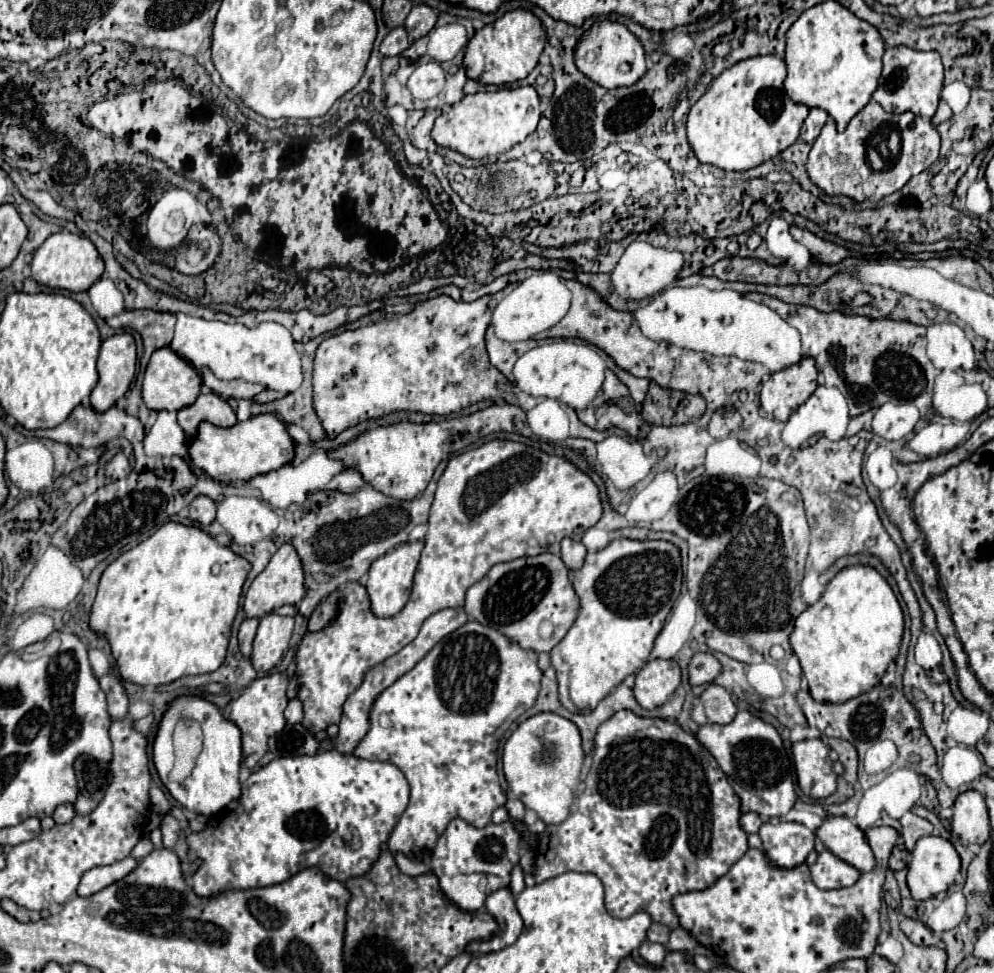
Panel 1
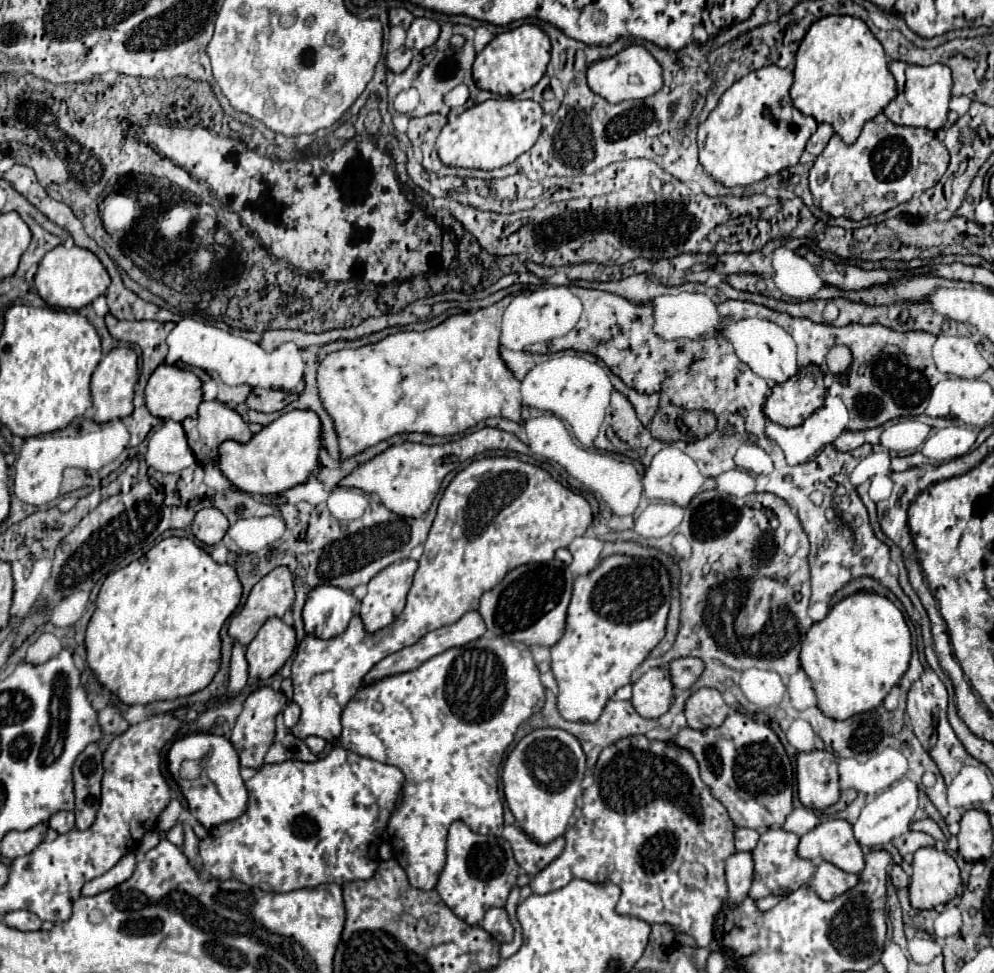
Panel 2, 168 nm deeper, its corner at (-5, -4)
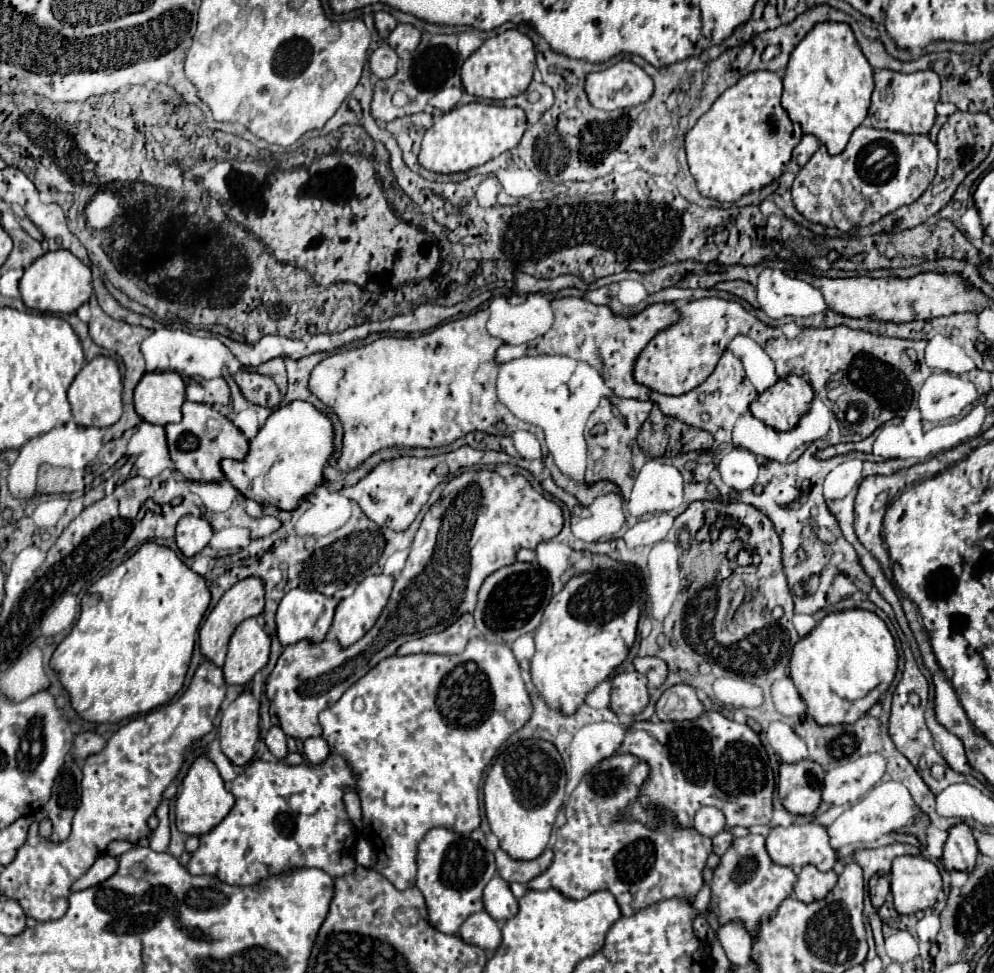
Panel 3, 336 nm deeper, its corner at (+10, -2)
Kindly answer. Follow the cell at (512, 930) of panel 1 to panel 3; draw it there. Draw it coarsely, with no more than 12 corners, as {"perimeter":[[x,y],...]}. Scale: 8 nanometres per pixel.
{"perimeter":[[472,913],[460,939],[486,951],[500,945],[500,925],[486,913]]}

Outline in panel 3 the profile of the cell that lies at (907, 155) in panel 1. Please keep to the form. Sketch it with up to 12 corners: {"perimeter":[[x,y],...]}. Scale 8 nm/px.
{"perimeter":[[860,125],[792,185],[812,223],[850,231],[914,203],[936,175],[926,135]]}

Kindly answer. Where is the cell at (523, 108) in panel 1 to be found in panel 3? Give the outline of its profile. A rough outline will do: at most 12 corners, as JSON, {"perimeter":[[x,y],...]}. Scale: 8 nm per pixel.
{"perimeter":[[468,103],[424,135],[420,165],[460,173],[514,149],[518,107]]}

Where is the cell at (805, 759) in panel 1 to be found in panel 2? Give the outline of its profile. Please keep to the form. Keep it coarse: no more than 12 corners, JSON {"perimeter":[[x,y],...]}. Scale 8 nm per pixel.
{"perimeter":[[831,751],[797,755],[797,789],[805,807],[839,801]]}

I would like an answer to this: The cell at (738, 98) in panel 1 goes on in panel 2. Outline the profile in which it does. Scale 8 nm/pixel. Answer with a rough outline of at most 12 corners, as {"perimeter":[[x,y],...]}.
{"perimeter":[[757,69],[699,125],[699,163],[725,187],[799,163],[817,121],[793,73]]}

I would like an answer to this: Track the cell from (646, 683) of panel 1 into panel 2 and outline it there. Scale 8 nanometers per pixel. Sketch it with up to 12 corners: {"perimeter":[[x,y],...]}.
{"perimeter":[[653,667],[633,685],[641,717],[659,719],[671,707],[667,667]]}

